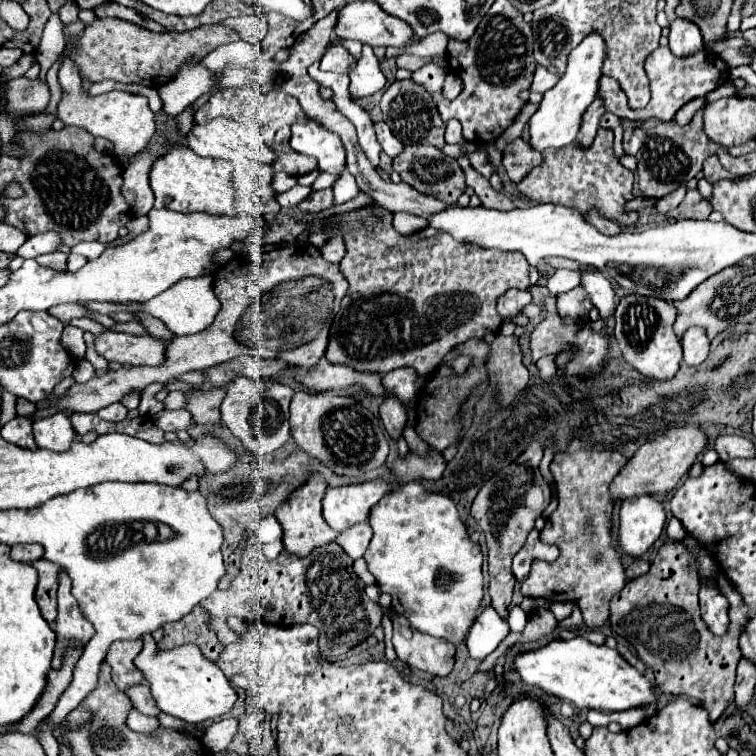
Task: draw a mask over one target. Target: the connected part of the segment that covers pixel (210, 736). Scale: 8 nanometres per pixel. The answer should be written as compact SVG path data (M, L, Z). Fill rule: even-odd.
M222 719L222 721L214 721L206 733L204 733L204 745L210 749L210 751L224 751L232 737L236 735L236 729L238 729L238 721L236 719Z

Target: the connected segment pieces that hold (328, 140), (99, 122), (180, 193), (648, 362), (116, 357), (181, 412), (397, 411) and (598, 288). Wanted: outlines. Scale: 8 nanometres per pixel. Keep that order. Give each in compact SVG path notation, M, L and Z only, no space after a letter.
M306 117L292 125L290 145L298 153L316 157L320 171L338 175L346 169L346 149L342 147L342 139L332 131L326 131L316 119Z
M70 57L62 59L62 67L58 73L60 87L62 87L62 101L58 105L58 119L64 121L64 125L76 125L88 129L94 137L104 137L114 143L116 155L126 155L132 157L138 151L142 151L150 139L156 133L154 125L154 113L148 107L148 99L132 93L122 93L122 91L110 91L106 95L90 97L88 93L82 91L82 79L78 73L76 63Z
M174 145L164 153L150 171L150 185L156 195L154 207L172 209L178 213L208 213L236 217L236 191L232 185L232 165L222 159L200 157L194 151Z
M628 295L620 299L614 317L616 317L614 339L626 363L630 363L644 377L658 379L658 381L672 379L678 373L682 361L682 345L672 329L676 319L674 305L656 297Z
M106 331L102 337L96 337L96 351L108 361L120 361L126 365L162 365L166 361L166 347L164 339L156 339L152 335L130 335L130 333L116 333Z
M164 409L156 415L154 423L162 431L180 431L180 429L188 429L188 425L192 425L192 415L186 409L178 409L178 411Z
M388 397L388 399L384 399L384 403L380 407L380 419L384 421L388 435L394 441L398 441L402 437L406 421L408 421L408 413L406 413L406 407L400 403L400 399Z
M590 269L590 271L580 271L582 273L582 287L588 291L594 307L598 309L604 327L606 323L612 319L614 307L616 307L616 293L612 283L598 271L598 269Z

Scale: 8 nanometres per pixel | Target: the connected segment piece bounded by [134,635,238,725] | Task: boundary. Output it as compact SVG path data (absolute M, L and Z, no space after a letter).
M144 635L142 641L144 641L144 649L138 653L134 663L142 671L144 679L150 683L152 697L160 711L196 725L208 719L216 719L232 709L234 701L238 699L236 691L232 689L224 673L218 669L218 665L202 655L198 645L188 643L188 645L160 651L152 635Z

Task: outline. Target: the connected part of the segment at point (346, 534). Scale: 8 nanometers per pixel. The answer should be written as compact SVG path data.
M358 523L348 527L346 531L342 531L336 541L342 545L342 549L352 557L352 559L360 559L364 555L364 551L368 549L372 539L372 527L368 523Z

